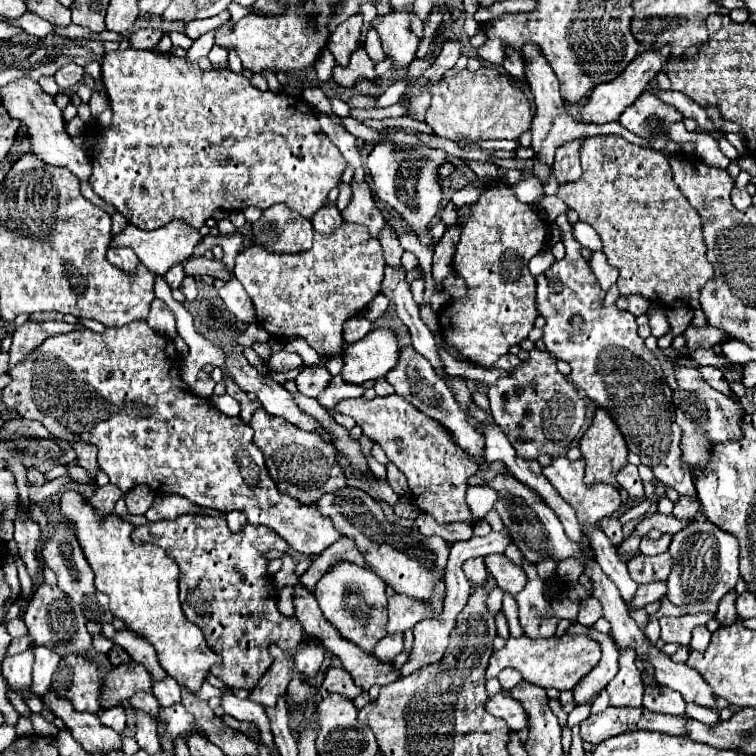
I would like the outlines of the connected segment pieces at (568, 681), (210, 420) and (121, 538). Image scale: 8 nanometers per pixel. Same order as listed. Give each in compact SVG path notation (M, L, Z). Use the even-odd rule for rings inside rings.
M521 636L521 638L509 638L507 644L499 650L499 652L493 652L491 660L489 660L489 666L485 670L485 678L495 678L503 668L517 668L523 678L527 678L527 682L539 682L539 686L543 688L557 688L557 690L571 690L587 672L591 672L595 668L595 664L599 662L601 658L601 646L599 642L587 638L587 636L561 636L561 638L539 638L539 640L533 640L529 636Z
M131 322L131 326L123 326L119 330L111 330L107 328L103 334L97 334L97 332L91 332L91 330L71 330L67 334L59 334L59 336L51 336L47 338L35 352L31 352L27 356L27 360L13 368L9 372L11 376L11 384L3 388L3 402L9 410L15 410L19 412L23 418L29 418L29 420L39 420L51 436L55 438L61 438L61 440L85 440L85 442L91 442L99 448L99 466L101 470L109 476L111 484L119 486L123 492L131 490L133 486L137 484L147 484L151 486L151 490L155 494L163 492L163 494L179 494L179 496L185 496L189 498L191 502L199 504L199 506L207 506L207 508L215 508L215 510L221 510L221 512L231 512L231 510L239 510L245 514L247 522L249 524L265 524L269 526L271 530L275 530L283 540L289 542L289 546L305 556L317 556L321 554L327 546L331 546L333 542L337 542L341 538L341 534L335 530L335 526L331 524L329 518L323 518L315 506L303 506L301 502L295 502L295 498L287 498L287 496L281 496L277 492L277 486L275 482L271 480L267 468L265 468L265 458L263 454L253 446L251 438L253 438L253 430L249 424L245 424L239 416L237 418L229 418L225 416L223 412L217 412L209 400L201 400L199 396L191 394L191 390L187 388L187 384L181 380L179 376L179 358L177 358L177 352L175 352L175 346L169 338L165 336L159 336L157 332L153 332L147 322Z
M75 490L63 492L61 516L63 522L73 526L77 542L95 574L95 588L109 596L111 612L153 644L161 666L171 678L189 690L199 690L209 666L219 662L219 656L207 646L203 632L181 610L177 594L179 566L161 548L133 542L133 524L117 514L109 514L107 518L99 516Z

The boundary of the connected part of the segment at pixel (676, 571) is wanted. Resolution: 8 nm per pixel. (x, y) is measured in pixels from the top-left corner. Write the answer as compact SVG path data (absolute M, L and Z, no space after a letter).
M697 518L673 536L669 544L669 554L673 558L673 568L667 578L665 598L675 606L683 606L687 614L715 614L721 598L731 592L739 580L737 540L731 534L719 530L707 518Z

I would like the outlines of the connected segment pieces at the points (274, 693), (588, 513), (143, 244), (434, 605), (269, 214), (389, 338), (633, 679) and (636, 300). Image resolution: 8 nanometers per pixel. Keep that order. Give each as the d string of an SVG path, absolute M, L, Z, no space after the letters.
M271 646L273 664L267 670L267 674L263 674L263 678L257 682L257 686L249 692L249 700L257 702L261 706L277 704L277 700L285 694L291 678L299 676L299 672L295 670L295 664L291 662L293 654L295 654L295 650L291 654L283 654L277 646Z
M553 458L551 466L543 468L543 474L547 476L547 480L553 484L553 488L573 506L573 510L577 512L579 522L599 522L603 516L613 514L621 500L619 500L619 490L615 490L613 486L607 484L599 484L599 486L585 486L583 484L583 472L585 472L585 462L577 460L577 462L569 462L567 458Z
M171 220L167 226L163 226L159 230L153 230L153 232L145 232L145 230L137 228L137 226L129 224L121 234L113 236L109 248L131 248L139 256L139 260L147 266L149 272L165 274L175 262L187 260L193 254L193 248L199 244L199 240L201 240L199 230L195 230L187 222Z
M437 580L433 588L431 600L417 600L405 594L395 594L389 598L389 622L387 630L391 634L395 632L405 632L413 628L419 620L425 618L437 618L439 612L443 610L443 594L445 594L445 580Z
M275 204L263 210L261 218L251 228L251 244L265 246L273 254L299 254L311 248L313 226L311 220L303 218L299 212Z
M391 328L371 330L365 338L345 346L341 376L349 384L383 378L395 366L397 352L399 346Z
M621 650L619 654L619 672L607 684L611 696L611 706L641 706L643 700L643 682L641 672L635 666L635 650Z
M627 296L625 300L619 300L617 304L623 304L623 308L635 316L641 316L647 312L647 308L651 306L651 302L647 302L645 298L639 298L639 296Z

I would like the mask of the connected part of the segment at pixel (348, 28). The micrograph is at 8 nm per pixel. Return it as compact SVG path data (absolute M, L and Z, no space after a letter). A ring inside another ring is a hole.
M353 14L349 16L345 22L341 22L335 32L331 34L331 54L335 56L335 60L345 66L349 62L351 52L359 46L359 30L363 24L363 14Z

